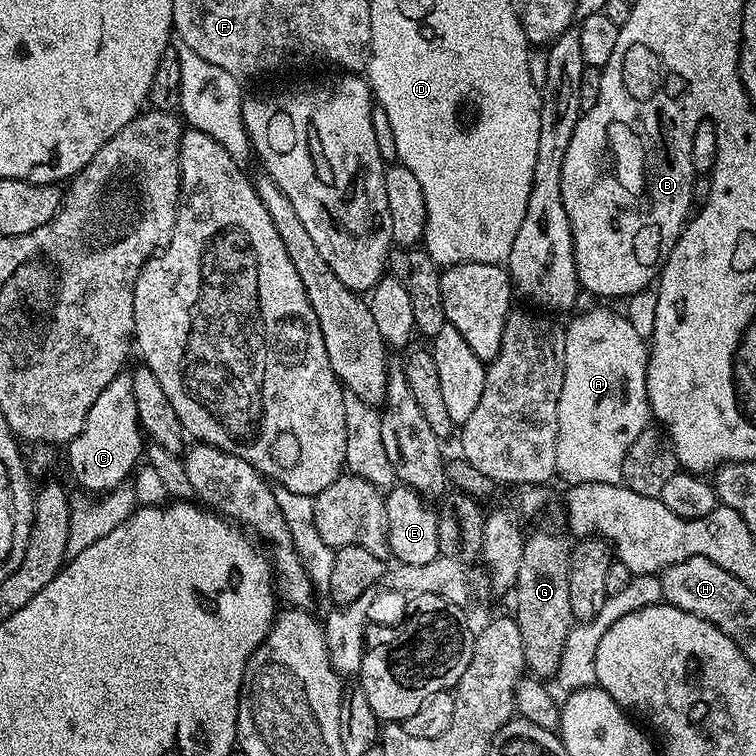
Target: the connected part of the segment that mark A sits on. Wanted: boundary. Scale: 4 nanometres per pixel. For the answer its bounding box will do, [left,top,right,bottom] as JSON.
[556,308,652,485]

